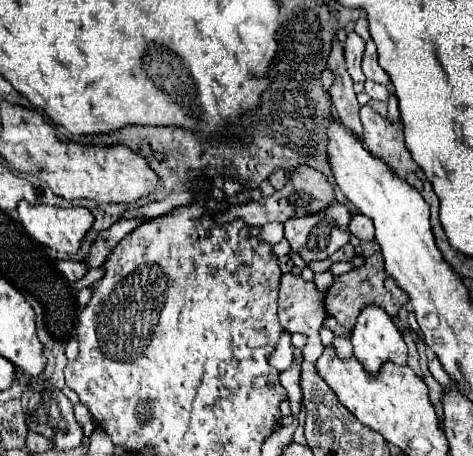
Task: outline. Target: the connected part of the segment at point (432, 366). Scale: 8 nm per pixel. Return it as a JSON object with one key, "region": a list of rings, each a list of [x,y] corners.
{"region":[[[435,356],[433,359],[429,360],[429,370],[433,377],[445,388],[450,387],[453,381],[447,375],[447,373],[442,368],[439,360]]]}

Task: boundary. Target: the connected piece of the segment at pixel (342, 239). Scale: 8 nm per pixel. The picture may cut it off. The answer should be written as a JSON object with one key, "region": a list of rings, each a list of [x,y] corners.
{"region":[[[335,201],[329,207],[325,207],[323,211],[317,211],[313,215],[305,215],[299,219],[287,219],[285,221],[285,239],[289,241],[291,249],[303,257],[305,263],[323,261],[323,259],[331,257],[337,249],[341,249],[343,245],[349,243],[349,237],[351,237],[351,233],[347,229],[349,219],[351,219],[349,209],[343,203]]]}

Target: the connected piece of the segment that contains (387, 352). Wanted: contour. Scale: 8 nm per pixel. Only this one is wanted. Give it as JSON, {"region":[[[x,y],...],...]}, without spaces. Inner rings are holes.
{"region":[[[367,305],[361,309],[351,331],[351,343],[353,355],[363,367],[367,367],[369,373],[377,373],[385,361],[393,361],[397,365],[405,365],[407,361],[407,345],[401,331],[377,305]]]}

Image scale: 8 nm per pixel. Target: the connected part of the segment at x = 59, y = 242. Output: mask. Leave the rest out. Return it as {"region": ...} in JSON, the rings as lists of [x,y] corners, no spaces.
{"region":[[[19,201],[17,215],[19,215],[21,225],[25,227],[25,231],[33,239],[37,239],[39,243],[43,243],[59,253],[65,253],[65,255],[71,255],[79,249],[81,239],[85,237],[85,233],[93,225],[91,211],[87,207],[81,207],[81,205],[63,209],[63,207],[53,207],[53,205],[29,205],[27,201]]]}

